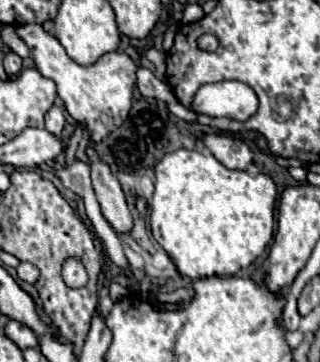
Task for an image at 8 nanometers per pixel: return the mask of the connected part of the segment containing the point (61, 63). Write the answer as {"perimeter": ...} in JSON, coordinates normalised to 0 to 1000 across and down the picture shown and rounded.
{"perimeter":[[[66,66],[53,72],[53,94],[91,127],[97,160],[109,166],[122,199],[178,232],[178,260],[197,276],[216,320],[266,348],[284,398],[322,392],[359,354],[372,354],[391,337],[409,304],[428,221],[428,182],[391,144],[341,144],[284,182],[247,182],[209,155],[184,110],[141,88],[122,66]]]}

